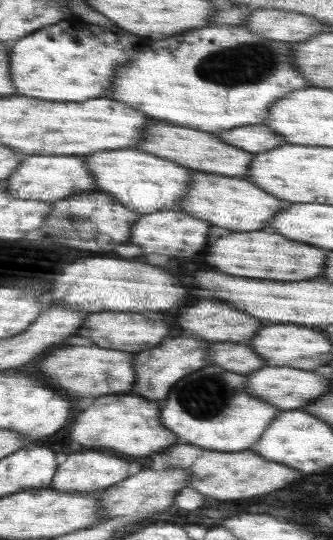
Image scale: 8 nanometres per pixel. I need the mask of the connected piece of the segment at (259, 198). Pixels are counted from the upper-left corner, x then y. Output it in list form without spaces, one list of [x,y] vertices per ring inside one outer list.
[[[198,173],[198,175],[194,175],[193,183],[194,187],[192,187],[190,195],[184,199],[182,209],[196,217],[208,219],[220,227],[228,227],[234,231],[260,231],[270,225],[270,221],[276,217],[278,211],[288,207],[288,201],[278,199],[244,179]]]

